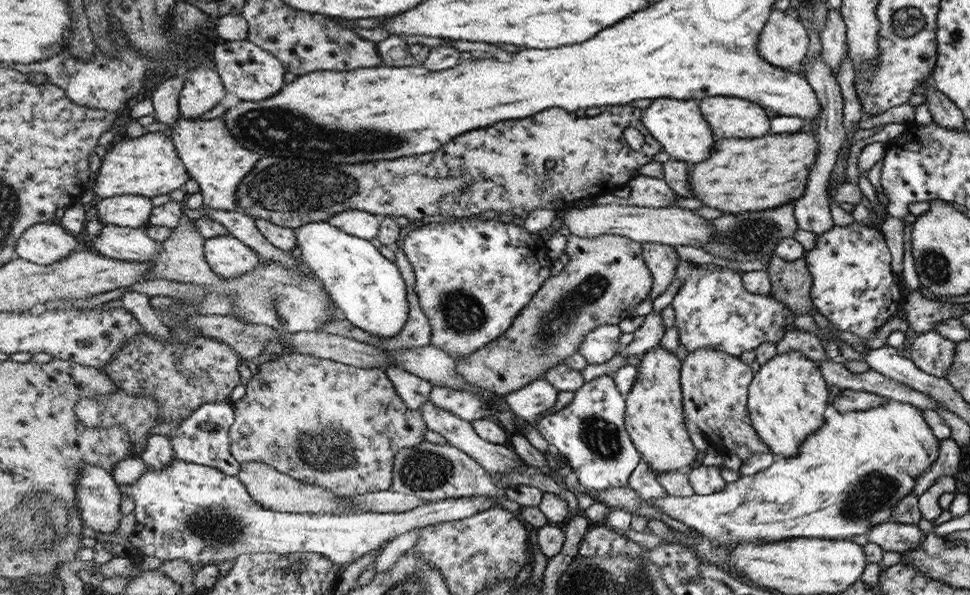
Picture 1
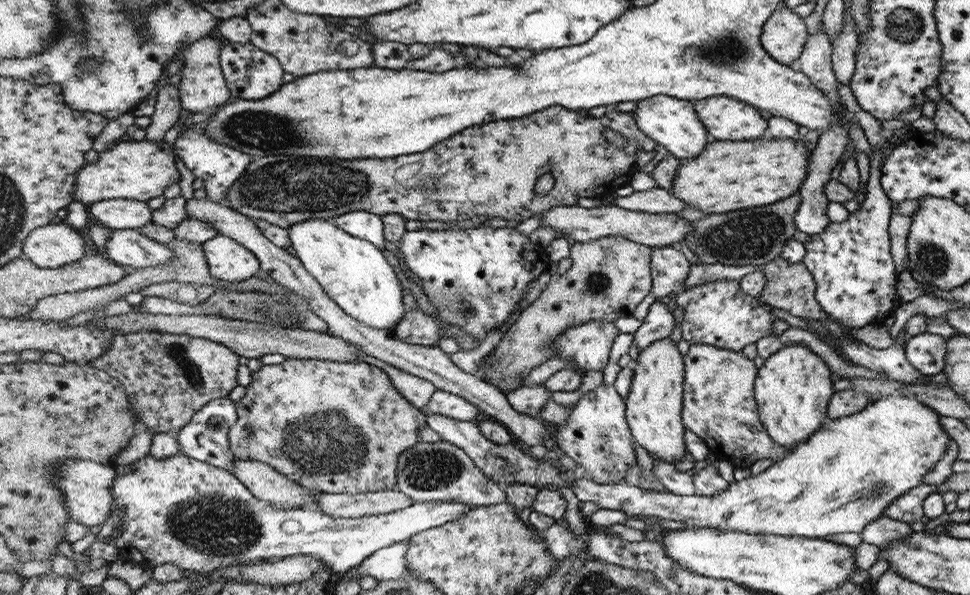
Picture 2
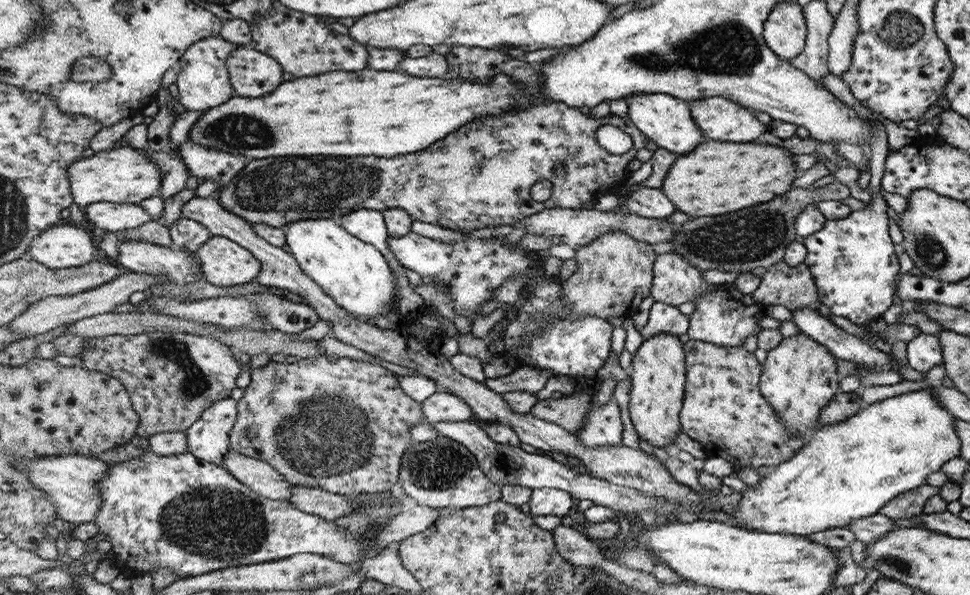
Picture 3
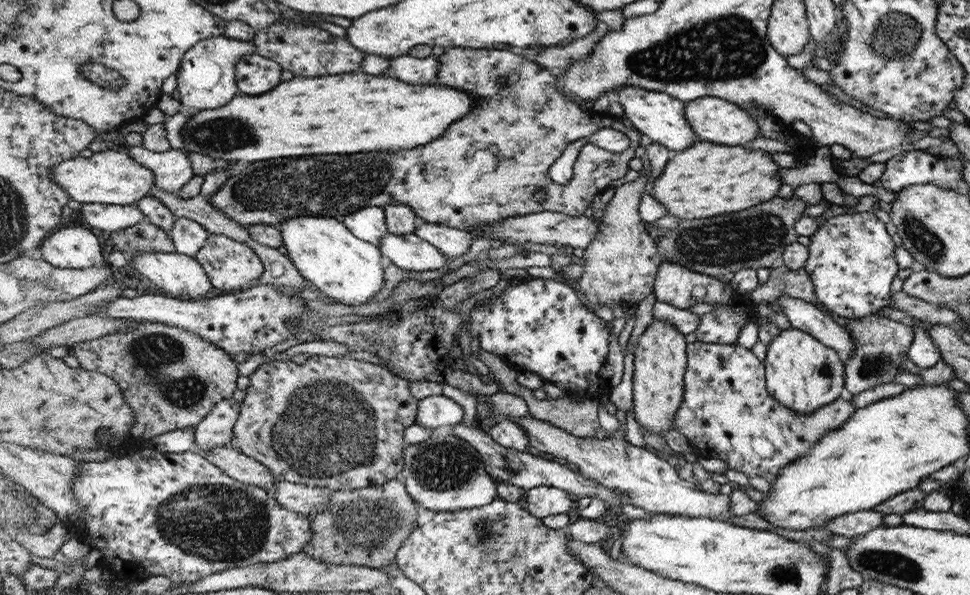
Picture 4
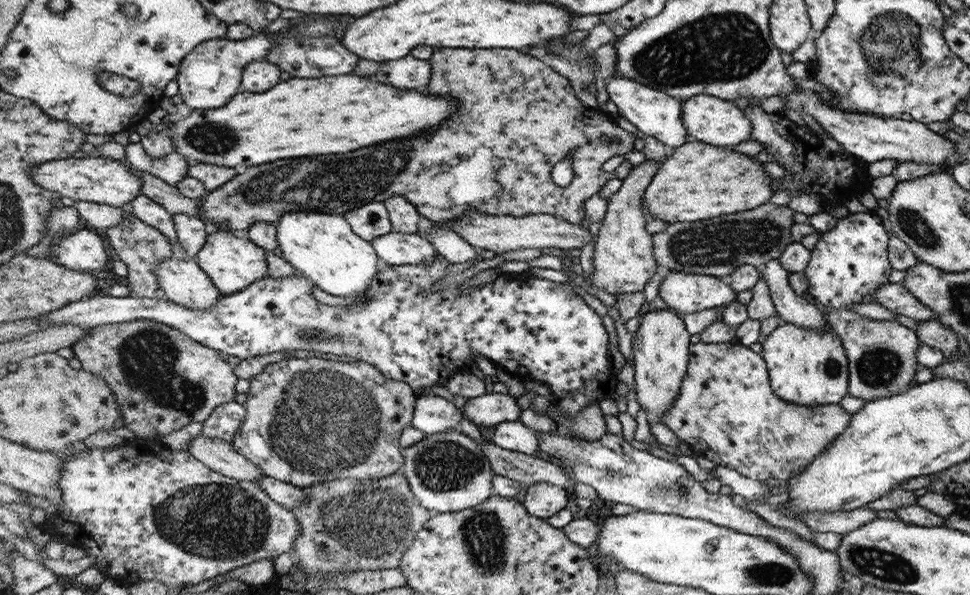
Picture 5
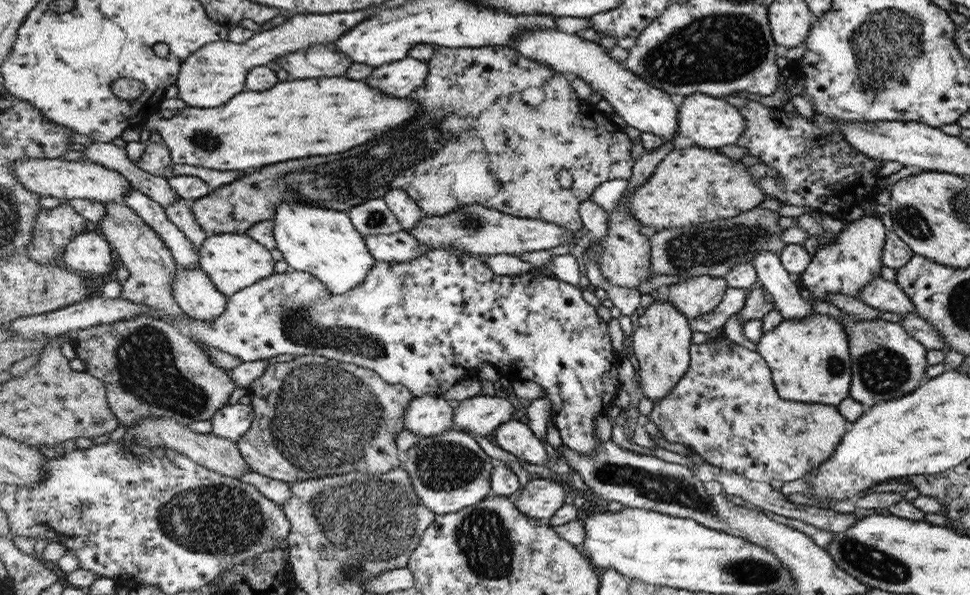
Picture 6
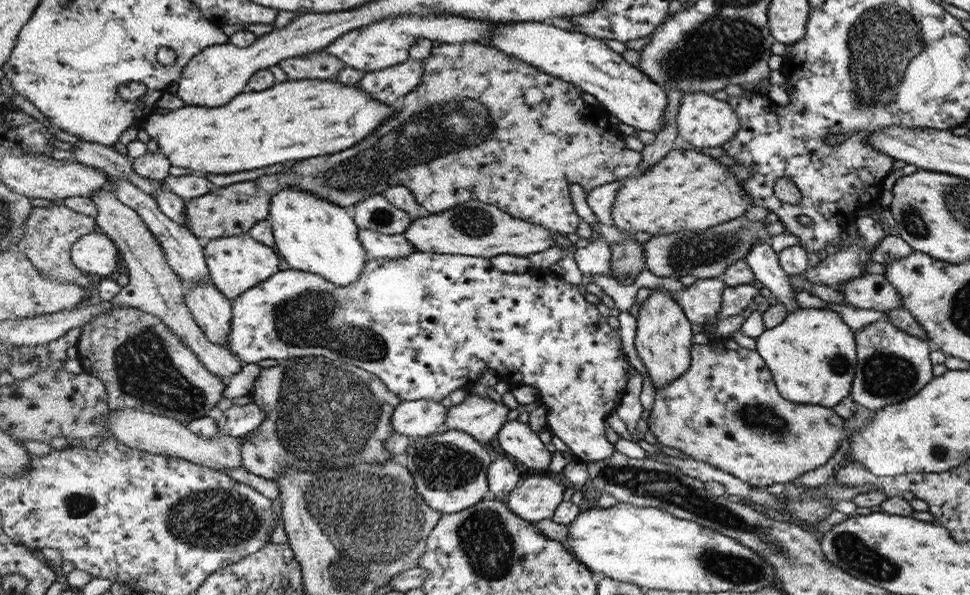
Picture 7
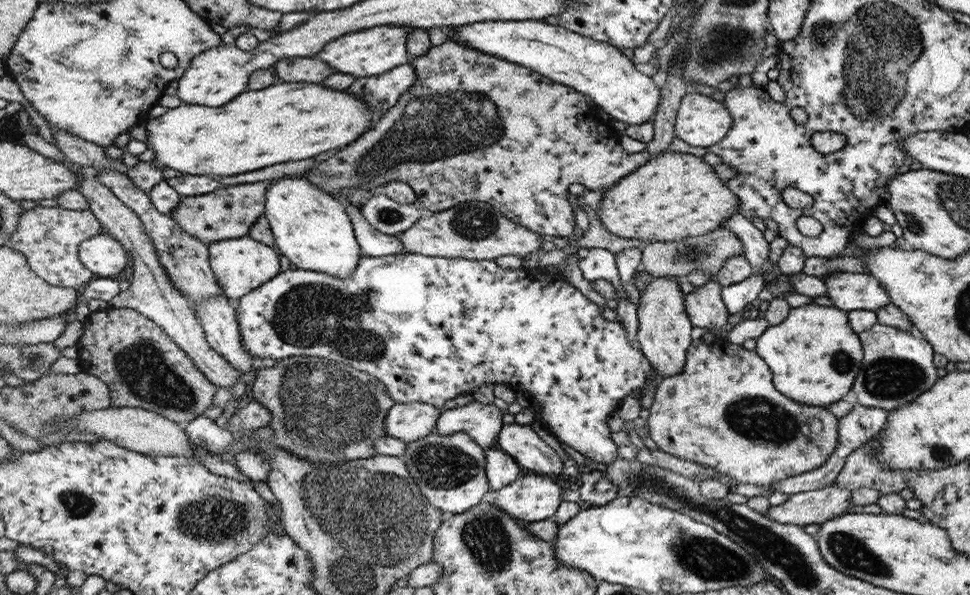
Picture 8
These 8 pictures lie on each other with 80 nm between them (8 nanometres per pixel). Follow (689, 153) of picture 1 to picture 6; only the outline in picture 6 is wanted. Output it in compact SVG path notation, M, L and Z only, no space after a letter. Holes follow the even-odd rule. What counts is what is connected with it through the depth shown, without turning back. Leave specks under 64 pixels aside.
M540 28L520 34L511 48L532 61L548 65L564 77L586 81L593 92L600 93L602 98L612 105L613 112L620 115L627 126L655 134L666 141L672 141L678 135L678 99L673 99L667 92L644 82L624 67L623 63L612 60L608 52L595 41L584 40L580 34L566 34L560 30Z

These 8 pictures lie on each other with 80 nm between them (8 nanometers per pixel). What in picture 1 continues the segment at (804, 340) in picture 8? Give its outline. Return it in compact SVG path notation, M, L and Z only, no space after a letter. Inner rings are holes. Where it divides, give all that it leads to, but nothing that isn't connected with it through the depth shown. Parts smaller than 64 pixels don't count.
M798 351L776 354L768 362L765 362L759 371L755 372L748 393L747 409L751 414L752 426L755 427L759 437L767 442L776 458L780 456L782 458L795 457L796 454L800 453L800 448L807 437L822 428L824 410L826 410L828 398L830 398L829 384L826 384L826 381L827 379L824 378L823 371L817 361L806 358Z

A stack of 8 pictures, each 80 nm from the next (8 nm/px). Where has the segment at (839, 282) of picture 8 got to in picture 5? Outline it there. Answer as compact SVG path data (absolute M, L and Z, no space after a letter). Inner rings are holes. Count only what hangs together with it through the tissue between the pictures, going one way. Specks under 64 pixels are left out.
M888 283L876 293L876 303L888 308L890 312L909 316L917 321L934 321L937 316L926 308L901 283Z

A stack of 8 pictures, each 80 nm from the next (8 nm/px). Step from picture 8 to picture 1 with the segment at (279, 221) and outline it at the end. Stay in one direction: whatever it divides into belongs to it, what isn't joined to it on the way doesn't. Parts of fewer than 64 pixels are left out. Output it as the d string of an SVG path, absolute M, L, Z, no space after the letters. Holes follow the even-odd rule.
M326 221L311 222L295 229L295 242L300 248L301 262L314 270L323 282L328 282L328 290L332 290L332 299L335 306L345 314L346 318L360 330L369 332L379 338L393 337L403 324L408 320L408 292L406 284L398 272L398 268L386 260L368 239L358 238L356 235L346 234L343 230L336 228Z

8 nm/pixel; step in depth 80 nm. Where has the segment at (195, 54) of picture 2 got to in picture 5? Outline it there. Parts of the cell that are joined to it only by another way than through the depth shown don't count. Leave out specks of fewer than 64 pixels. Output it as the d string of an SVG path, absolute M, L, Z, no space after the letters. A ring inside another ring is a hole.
M265 31L260 33L260 36L251 37L248 39L235 40L235 39L215 39L208 40L199 45L195 50L192 50L187 57L183 58L182 66L180 69L180 75L178 78L179 94L182 100L193 108L193 110L204 109L217 109L228 104L231 98L242 91L242 81L244 69L247 68L247 64L256 60L265 60L268 54L274 49L274 42L268 38L268 36L279 36L277 34L268 34Z

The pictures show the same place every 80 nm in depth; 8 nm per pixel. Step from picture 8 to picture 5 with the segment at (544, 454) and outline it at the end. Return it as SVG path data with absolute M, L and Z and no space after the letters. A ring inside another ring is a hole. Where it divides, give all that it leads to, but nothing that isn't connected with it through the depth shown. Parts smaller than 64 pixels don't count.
M521 420L503 422L497 424L495 428L492 442L504 447L504 450L515 450L522 454L538 456L541 448L536 440L536 432Z

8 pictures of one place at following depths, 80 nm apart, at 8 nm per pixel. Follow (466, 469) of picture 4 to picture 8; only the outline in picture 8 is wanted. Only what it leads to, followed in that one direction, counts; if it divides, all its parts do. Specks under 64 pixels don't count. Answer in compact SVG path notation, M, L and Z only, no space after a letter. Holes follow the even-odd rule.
M436 432L430 433L424 438L407 443L402 459L410 469L410 473L419 485L419 490L427 498L427 501L445 515L458 515L480 505L484 494L491 490L486 471L486 450L466 433L457 432L450 436L440 435Z

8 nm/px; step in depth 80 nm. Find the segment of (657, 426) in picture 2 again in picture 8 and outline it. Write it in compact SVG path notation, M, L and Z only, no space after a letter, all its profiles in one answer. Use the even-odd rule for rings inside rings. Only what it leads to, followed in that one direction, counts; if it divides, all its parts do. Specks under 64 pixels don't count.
M653 277L640 294L637 306L639 320L636 340L640 350L651 362L660 379L683 371L687 364L687 350L691 346L692 322L680 290L678 277Z

